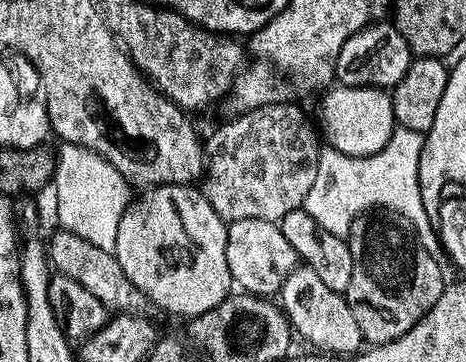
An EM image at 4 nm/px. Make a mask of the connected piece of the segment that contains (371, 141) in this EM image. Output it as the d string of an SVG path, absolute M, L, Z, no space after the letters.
M340 84L327 89L323 96L316 120L323 141L331 149L353 158L374 155L383 150L384 144L388 142L396 129L391 98L387 91L379 87Z

